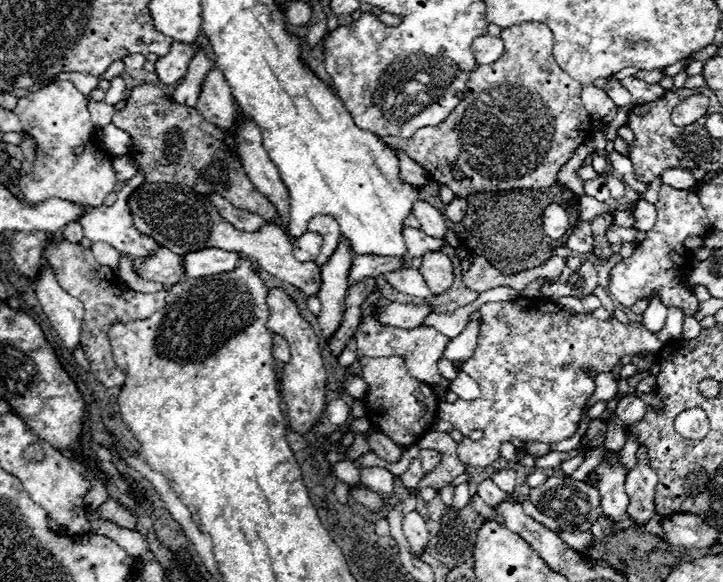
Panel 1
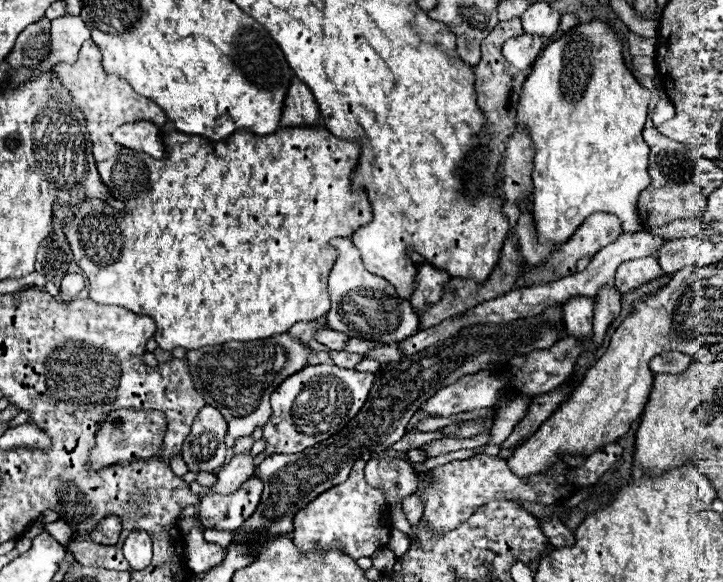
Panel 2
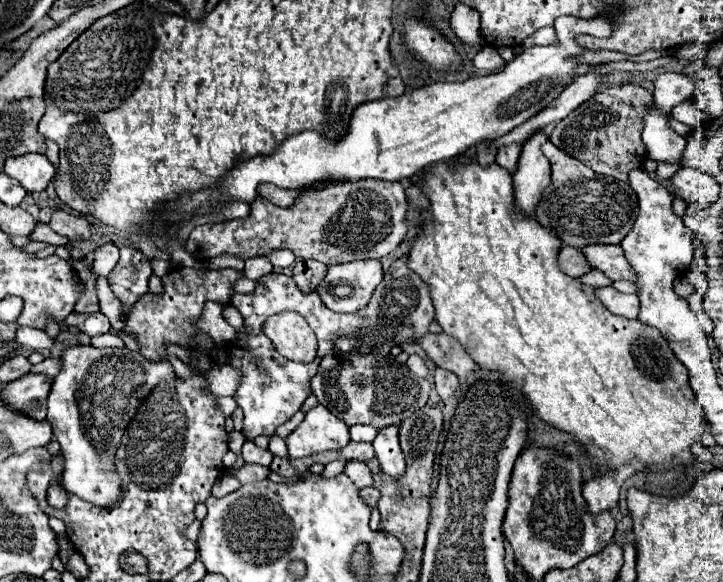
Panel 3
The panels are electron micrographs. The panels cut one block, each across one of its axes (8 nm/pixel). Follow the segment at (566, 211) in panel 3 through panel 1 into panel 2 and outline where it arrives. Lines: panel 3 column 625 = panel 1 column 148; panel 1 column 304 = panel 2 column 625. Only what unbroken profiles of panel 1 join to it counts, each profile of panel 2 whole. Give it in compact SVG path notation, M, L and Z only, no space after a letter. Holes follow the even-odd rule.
M654 256L640 258L640 260L628 260L618 266L616 270L616 288L626 294L630 290L636 290L656 278L664 276L658 260Z

